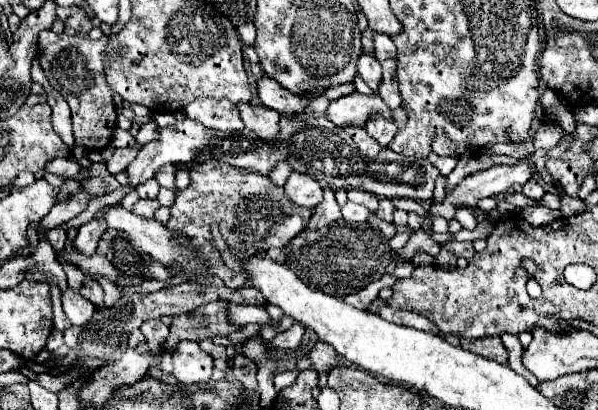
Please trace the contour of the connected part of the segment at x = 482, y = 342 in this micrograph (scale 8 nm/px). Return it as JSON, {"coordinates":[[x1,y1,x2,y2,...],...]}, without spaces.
{"coordinates":[[488,336,488,338,478,338,478,340,468,340,468,350,478,354,478,356,496,360,496,362,508,362,508,352,506,352,500,336]]}

